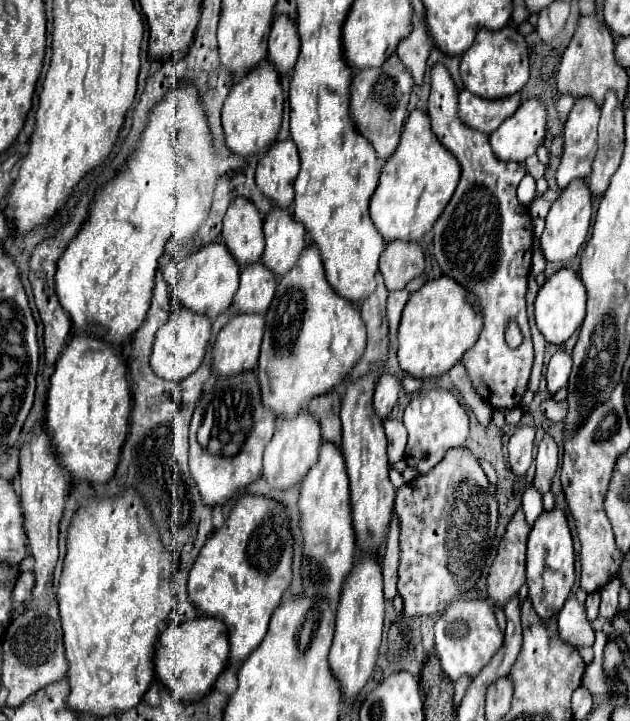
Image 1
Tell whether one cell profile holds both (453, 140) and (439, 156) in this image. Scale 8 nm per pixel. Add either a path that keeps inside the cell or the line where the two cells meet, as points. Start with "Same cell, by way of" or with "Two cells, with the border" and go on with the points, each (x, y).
Two cells, with the border (426, 112), (432, 132), (440, 141), (440, 144), (456, 157), (461, 168), (458, 187), (442, 215), (436, 220), (431, 233)

